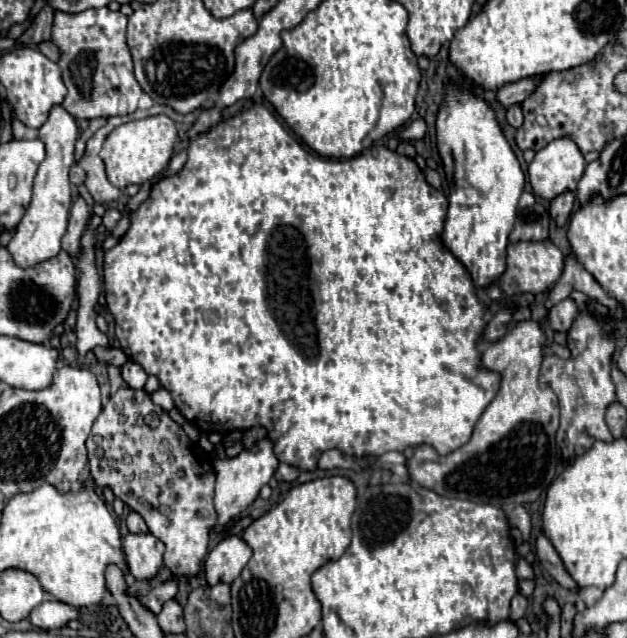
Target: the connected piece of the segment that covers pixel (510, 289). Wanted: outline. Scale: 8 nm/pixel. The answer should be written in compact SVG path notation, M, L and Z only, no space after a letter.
M543 240L543 242L509 242L507 244L507 268L497 278L497 284L501 286L501 290L509 298L519 294L519 292L521 294L523 292L539 294L539 292L545 292L545 290L553 288L555 282L559 280L561 272L563 272L563 254L551 240Z

